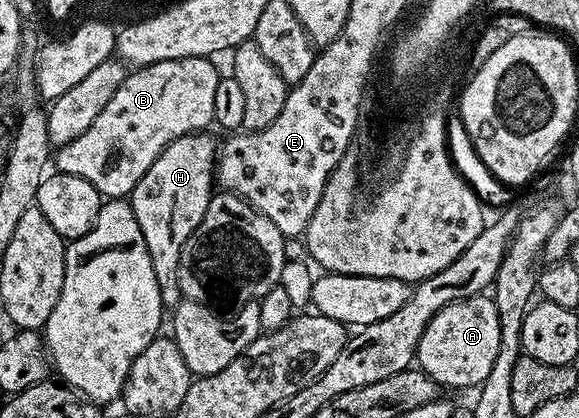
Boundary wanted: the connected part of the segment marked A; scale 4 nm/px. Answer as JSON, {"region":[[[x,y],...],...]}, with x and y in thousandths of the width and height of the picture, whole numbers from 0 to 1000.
{"region":[[[831,703],[784,720],[756,742],[720,823],[717,868],[750,914],[774,928],[815,928],[834,919],[853,856],[860,856],[860,742],[848,706]]]}

